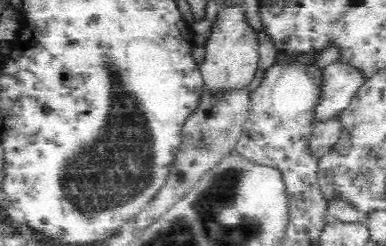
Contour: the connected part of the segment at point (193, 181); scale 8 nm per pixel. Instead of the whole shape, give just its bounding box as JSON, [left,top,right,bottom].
[147,90,251,224]

